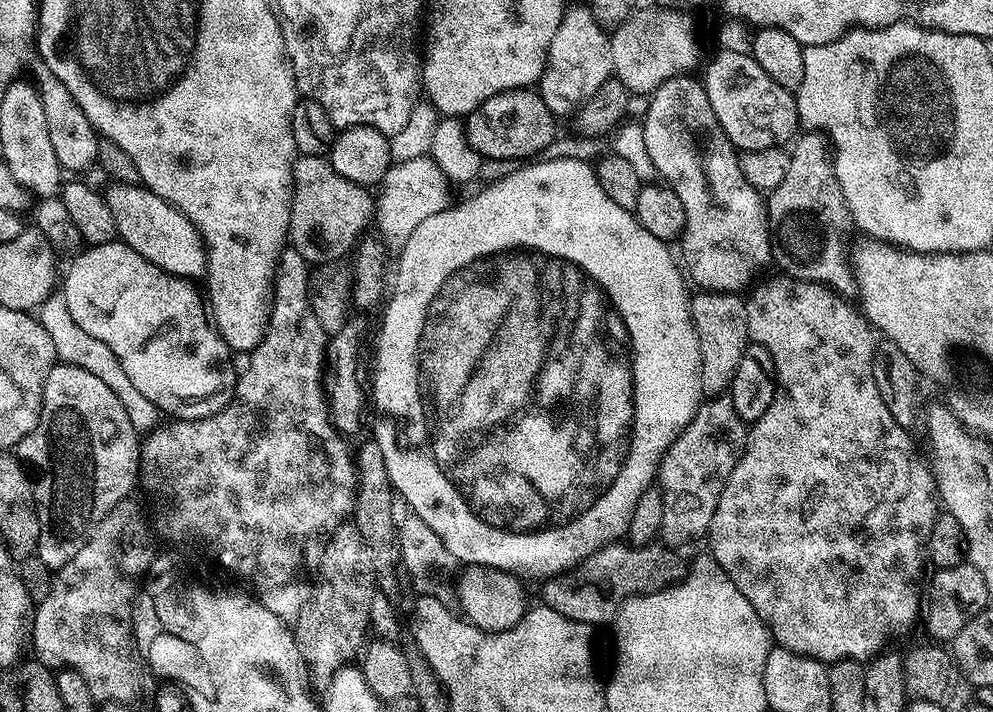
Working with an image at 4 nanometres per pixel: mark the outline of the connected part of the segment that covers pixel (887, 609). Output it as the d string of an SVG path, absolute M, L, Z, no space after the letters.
M787 274L779 275L765 284L757 283L747 293L749 296L746 296L748 339L753 344L762 345L774 358L776 397L770 402L766 414L762 414L762 418L751 421L744 452L734 466L730 478L724 482L718 506L714 510L714 518L706 533L706 541L712 547L711 559L724 568L730 582L734 582L738 590L742 590L744 597L760 613L768 626L771 639L779 647L789 648L803 656L812 656L821 662L864 662L875 657L885 647L883 644L887 642L888 636L904 636L918 624L918 617L922 612L920 575L924 572L924 564L926 565L926 552L922 546L927 545L930 530L938 515L936 477L931 467L925 461L924 464L920 461L916 444L908 437L909 429L898 423L890 410L886 410L886 402L882 402L882 394L878 394L872 369L872 355L878 340L863 311L853 301L853 305L848 301L851 299L845 298L827 284L815 284L813 280L800 280L797 276Z

